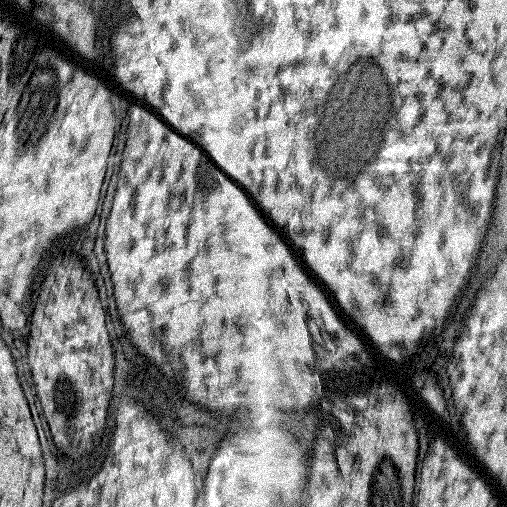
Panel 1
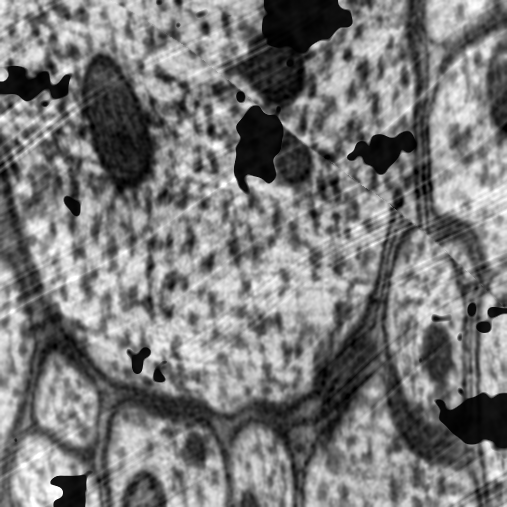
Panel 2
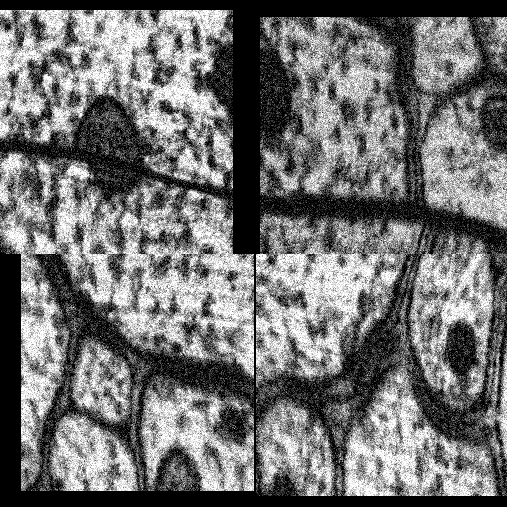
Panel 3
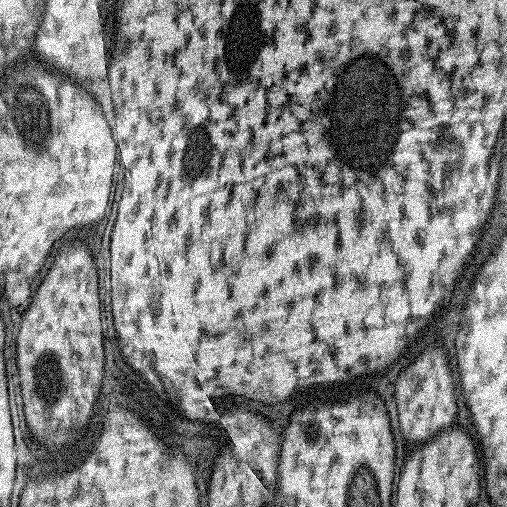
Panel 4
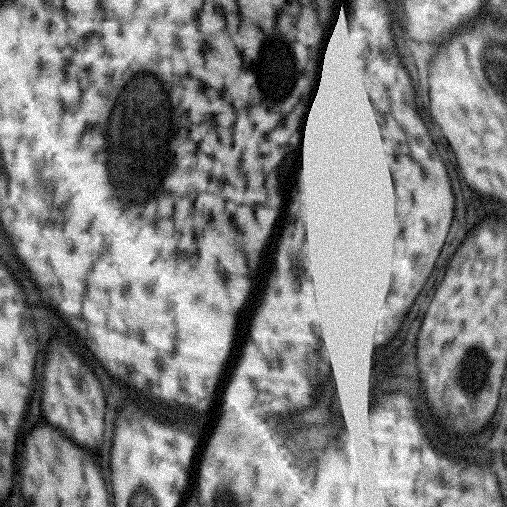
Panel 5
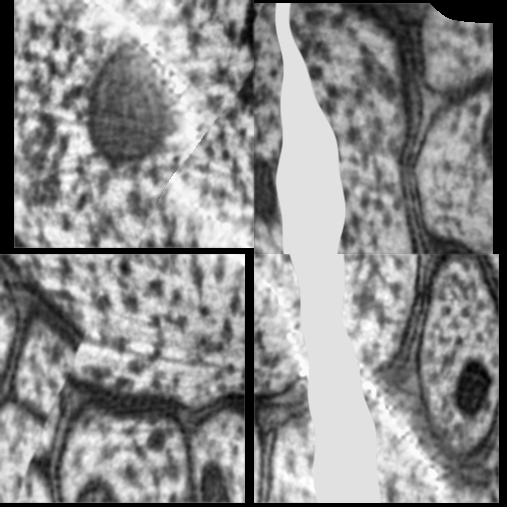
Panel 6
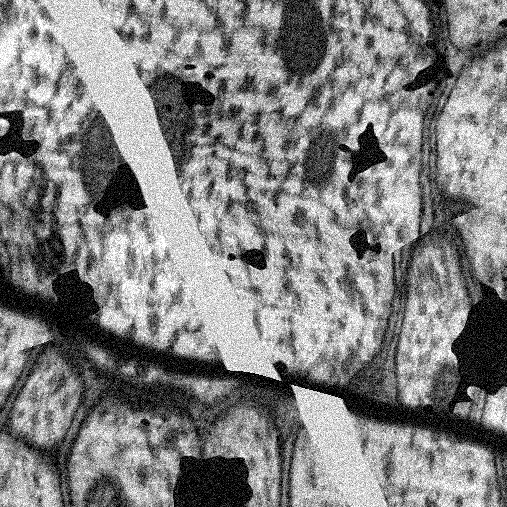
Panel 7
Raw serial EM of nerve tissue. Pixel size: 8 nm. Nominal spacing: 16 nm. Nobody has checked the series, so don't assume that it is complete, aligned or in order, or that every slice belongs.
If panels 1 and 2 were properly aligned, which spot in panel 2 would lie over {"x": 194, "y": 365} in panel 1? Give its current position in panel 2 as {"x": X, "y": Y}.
{"x": 307, "y": 358}

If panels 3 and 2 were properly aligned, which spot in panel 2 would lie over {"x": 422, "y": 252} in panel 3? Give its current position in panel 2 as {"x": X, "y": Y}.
{"x": 389, "y": 251}

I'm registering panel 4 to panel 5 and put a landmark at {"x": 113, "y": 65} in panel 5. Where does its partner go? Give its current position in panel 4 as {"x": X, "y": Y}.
{"x": 400, "y": 42}

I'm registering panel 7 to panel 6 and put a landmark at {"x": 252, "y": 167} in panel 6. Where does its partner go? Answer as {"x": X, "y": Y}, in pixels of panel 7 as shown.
{"x": 282, "y": 148}

